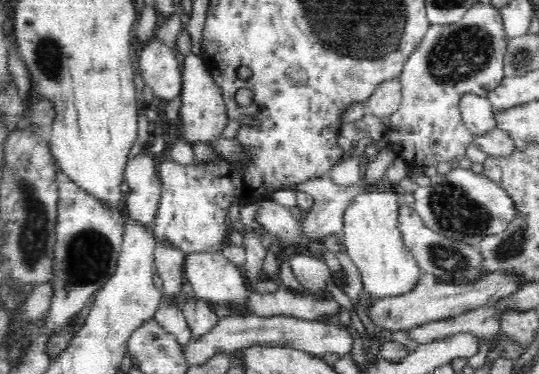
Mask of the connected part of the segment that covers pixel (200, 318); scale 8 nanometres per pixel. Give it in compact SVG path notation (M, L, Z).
M189 296L181 311L184 313L186 325L190 331L191 341L189 342L197 341L203 335L207 335L218 323L219 317L197 296Z

